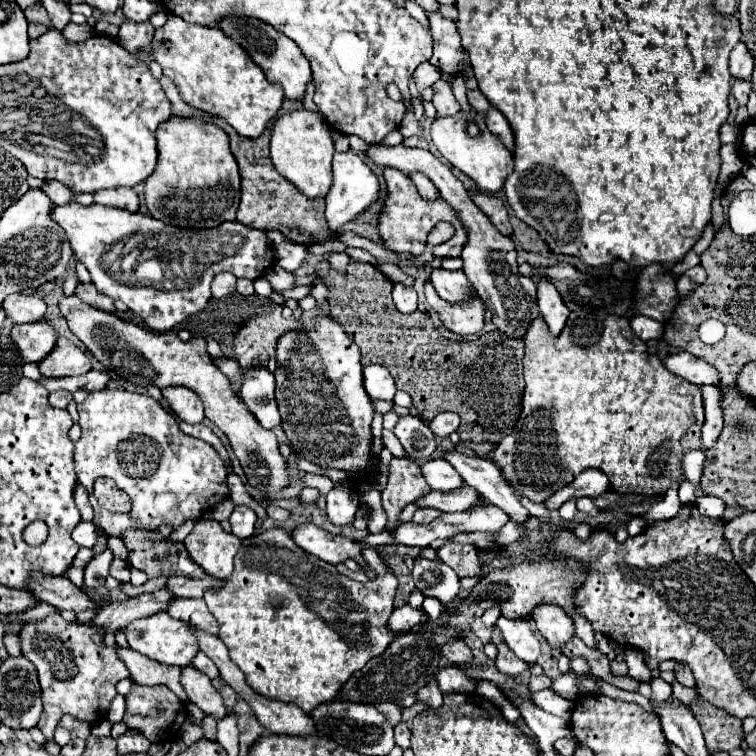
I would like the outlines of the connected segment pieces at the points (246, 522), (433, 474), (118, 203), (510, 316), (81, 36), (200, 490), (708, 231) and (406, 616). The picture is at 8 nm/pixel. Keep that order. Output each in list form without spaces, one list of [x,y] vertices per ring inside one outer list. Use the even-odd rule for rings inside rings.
[[[235,506],[233,514],[229,516],[229,522],[231,522],[231,532],[237,538],[249,538],[255,532],[257,516],[249,506]]]
[[[427,460],[421,466],[421,472],[427,480],[427,484],[431,486],[431,490],[439,490],[439,492],[449,492],[453,488],[461,488],[463,480],[459,476],[459,472],[453,470],[453,466],[449,462],[441,460]]]
[[[113,188],[113,190],[99,190],[93,194],[97,204],[113,206],[113,208],[125,208],[129,212],[139,210],[139,198],[133,188]]]
[[[373,144],[367,148],[367,156],[379,166],[379,168],[397,168],[405,174],[421,172],[425,174],[439,190],[441,198],[457,212],[459,220],[465,224],[465,230],[469,232],[465,248],[461,250],[463,260],[463,272],[467,274],[469,282],[485,302],[485,306],[493,312],[493,322],[499,332],[511,336],[511,338],[523,338],[529,324],[539,316],[537,308],[537,288],[535,282],[523,274],[519,274],[517,266],[517,250],[509,236],[497,234],[497,228],[493,228],[493,222],[473,204],[469,192],[465,186],[453,176],[453,172],[441,164],[429,150],[421,148],[407,148],[403,144],[399,146],[385,146],[385,144]]]
[[[70,22],[62,31],[63,36],[71,42],[83,42],[93,36],[91,30],[88,29],[88,24],[78,25]]]
[[[103,388],[87,396],[83,404],[77,406],[79,410],[79,424],[83,428],[81,438],[75,442],[75,472],[79,482],[89,492],[89,502],[95,510],[95,524],[107,534],[121,538],[123,532],[129,528],[147,528],[155,530],[161,524],[171,526],[177,530],[189,518],[199,520],[207,510],[215,504],[223,502],[229,496],[227,486],[227,468],[217,454],[217,450],[201,438],[187,436],[179,430],[177,420],[151,396],[143,396],[137,392],[127,390],[111,390]],[[99,476],[107,476],[117,482],[117,486],[127,492],[132,500],[129,514],[113,514],[101,508],[93,496],[93,482]]]
[[[712,221],[706,226],[703,235],[693,246],[693,250],[697,252],[697,255],[701,255],[711,244],[714,237],[713,224]]]
[[[405,604],[405,606],[393,610],[387,628],[389,628],[395,636],[401,636],[401,634],[409,632],[413,626],[423,624],[423,622],[425,622],[423,610],[415,610],[415,608],[411,608],[409,604]]]

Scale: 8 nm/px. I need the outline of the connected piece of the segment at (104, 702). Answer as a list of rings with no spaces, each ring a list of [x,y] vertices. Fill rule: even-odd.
[[[55,612],[47,620],[25,624],[19,636],[23,656],[35,664],[39,674],[45,710],[37,728],[47,740],[53,740],[53,732],[63,714],[71,714],[73,718],[91,726],[107,716],[111,700],[117,694],[115,684],[123,678],[129,678],[129,672],[117,658],[115,650],[105,646],[103,636],[93,624],[65,622],[61,614]]]

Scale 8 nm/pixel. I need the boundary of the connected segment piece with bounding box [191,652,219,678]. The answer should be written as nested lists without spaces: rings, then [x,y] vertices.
[[[199,652],[199,654],[193,658],[191,666],[193,666],[193,668],[197,668],[199,672],[207,674],[209,678],[215,678],[215,676],[219,676],[219,670],[217,670],[217,666],[215,666],[215,664],[209,660],[209,656],[205,656],[203,652]]]

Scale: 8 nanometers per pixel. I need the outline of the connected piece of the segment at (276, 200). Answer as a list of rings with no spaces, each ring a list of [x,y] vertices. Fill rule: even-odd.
[[[163,76],[159,82],[161,82],[163,92],[167,94],[167,98],[171,102],[173,116],[211,120],[211,122],[215,122],[219,128],[223,128],[229,134],[229,138],[231,138],[231,150],[235,154],[235,160],[237,160],[239,172],[241,172],[241,204],[239,204],[239,210],[237,210],[237,222],[253,226],[253,228],[259,228],[259,230],[265,230],[265,232],[279,230],[291,242],[299,242],[299,244],[313,244],[313,242],[327,240],[325,216],[323,216],[323,212],[325,212],[325,200],[323,198],[319,198],[319,200],[305,198],[287,178],[283,178],[275,170],[275,166],[271,164],[271,158],[269,158],[269,140],[271,140],[273,124],[277,122],[277,118],[281,118],[281,114],[289,114],[289,112],[301,108],[303,106],[301,100],[283,100],[277,116],[267,124],[267,130],[261,134],[261,138],[245,138],[245,136],[237,136],[237,132],[225,120],[215,118],[211,114],[203,114],[201,110],[191,108],[189,104],[185,104],[181,100],[175,84],[167,76]]]

